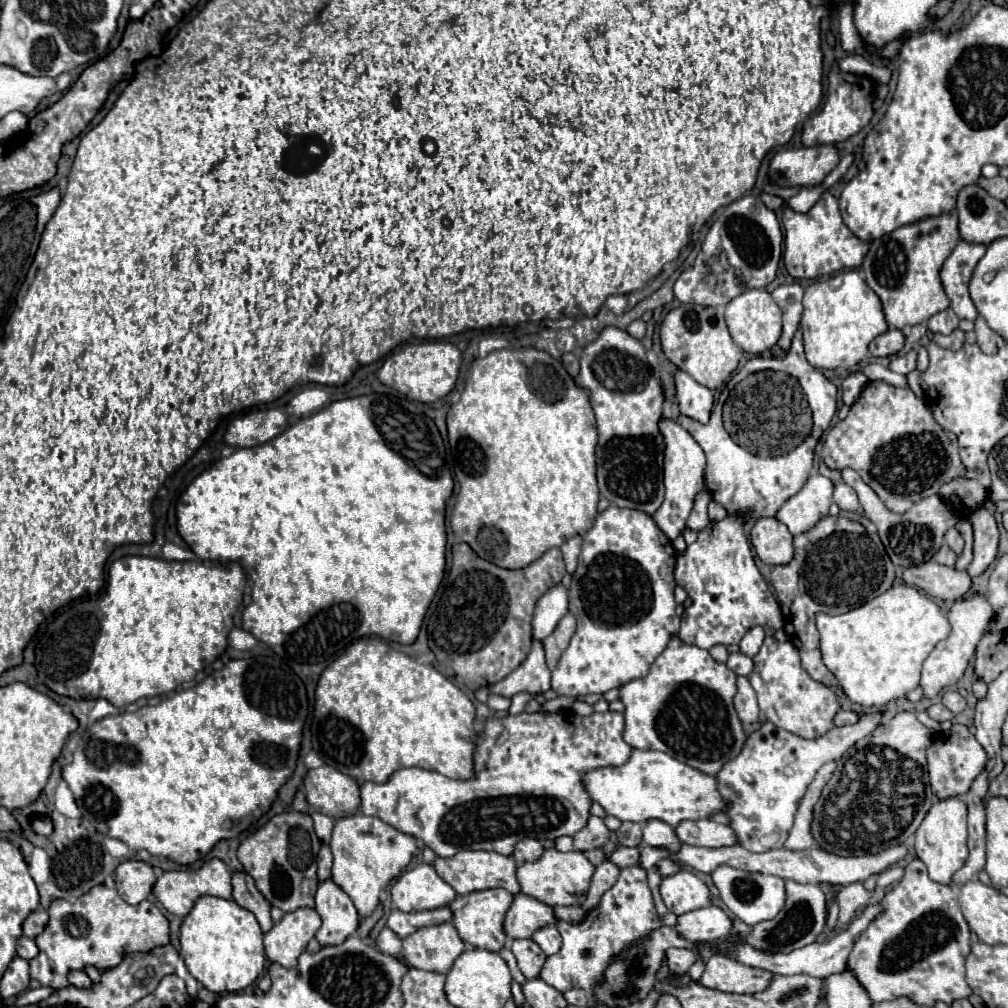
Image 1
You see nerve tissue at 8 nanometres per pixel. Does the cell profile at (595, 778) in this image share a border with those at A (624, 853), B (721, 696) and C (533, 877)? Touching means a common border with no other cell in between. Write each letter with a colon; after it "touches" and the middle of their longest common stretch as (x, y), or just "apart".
A: apart
B: touches (676, 759)
C: apart

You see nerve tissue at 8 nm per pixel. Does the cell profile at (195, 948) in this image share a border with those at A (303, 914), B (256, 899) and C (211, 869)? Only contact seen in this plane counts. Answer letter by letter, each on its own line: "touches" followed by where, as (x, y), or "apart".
A: touches (263, 946)
B: touches (251, 912)
C: touches (206, 894)

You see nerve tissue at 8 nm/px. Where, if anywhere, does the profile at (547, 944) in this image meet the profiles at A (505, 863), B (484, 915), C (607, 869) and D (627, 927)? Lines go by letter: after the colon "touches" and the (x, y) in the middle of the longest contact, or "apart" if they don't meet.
A: apart
B: apart
C: apart
D: touches (561, 941)

